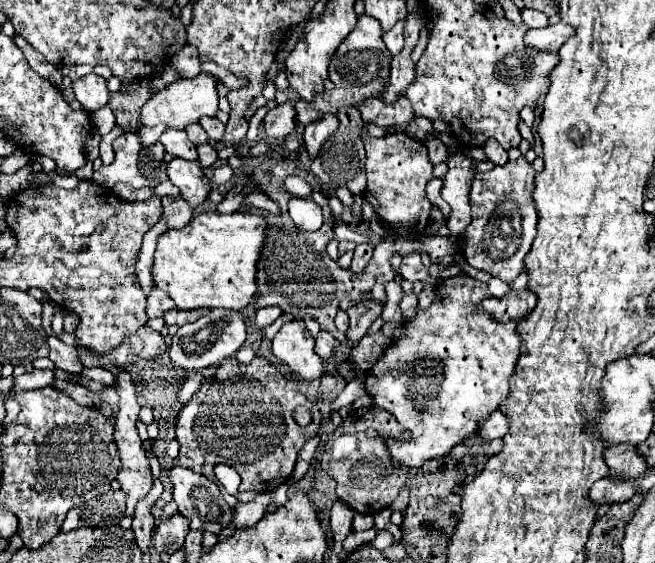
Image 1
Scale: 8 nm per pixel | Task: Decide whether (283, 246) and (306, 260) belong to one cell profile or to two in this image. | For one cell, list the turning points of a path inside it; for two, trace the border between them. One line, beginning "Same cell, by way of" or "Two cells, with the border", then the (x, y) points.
Same cell, by way of (295, 252)

